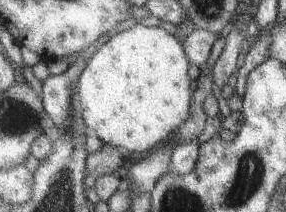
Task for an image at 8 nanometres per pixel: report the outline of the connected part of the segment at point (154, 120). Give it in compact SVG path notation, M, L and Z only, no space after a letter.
M136 25L126 33L116 33L88 59L88 67L80 79L82 83L78 95L88 127L96 131L104 145L114 145L126 153L146 153L158 143L168 143L170 137L174 137L174 133L178 133L180 127L192 117L194 93L190 65L192 61L186 53L186 45L162 27Z

